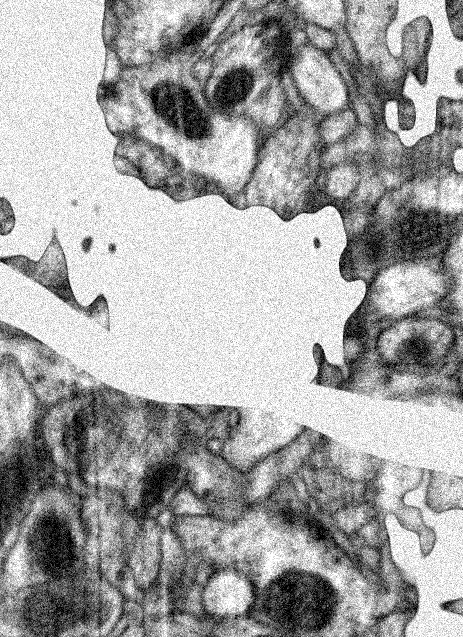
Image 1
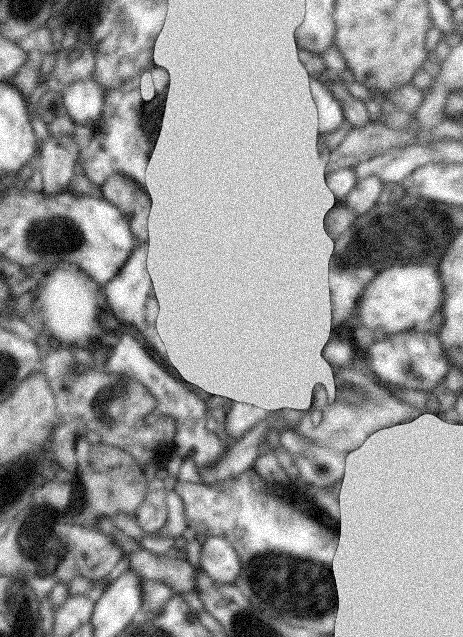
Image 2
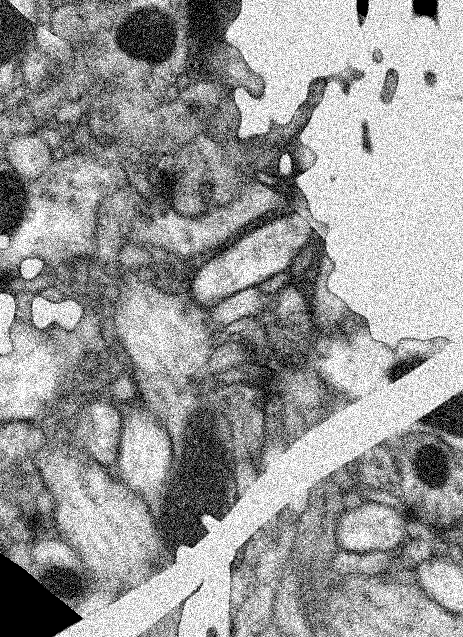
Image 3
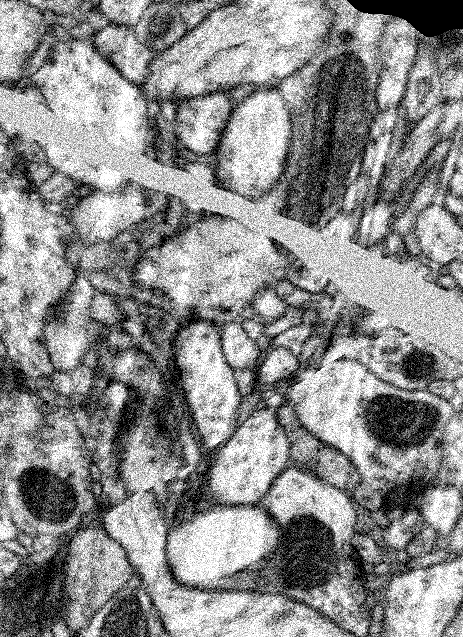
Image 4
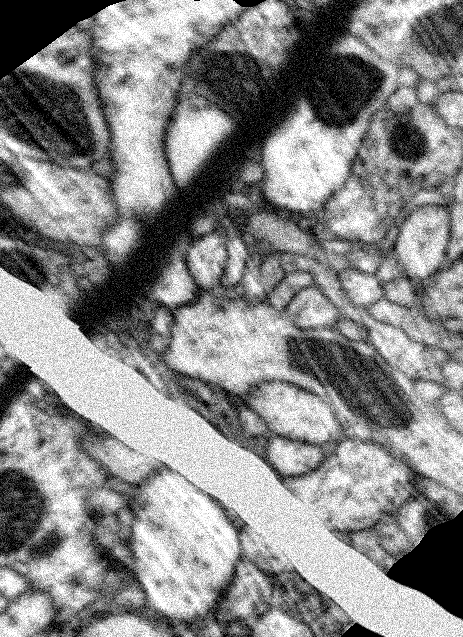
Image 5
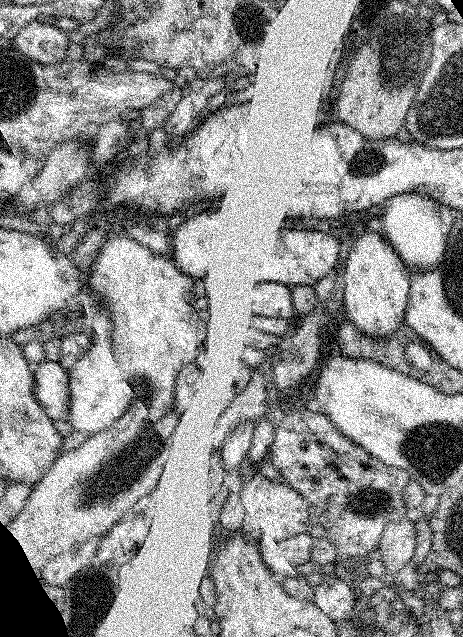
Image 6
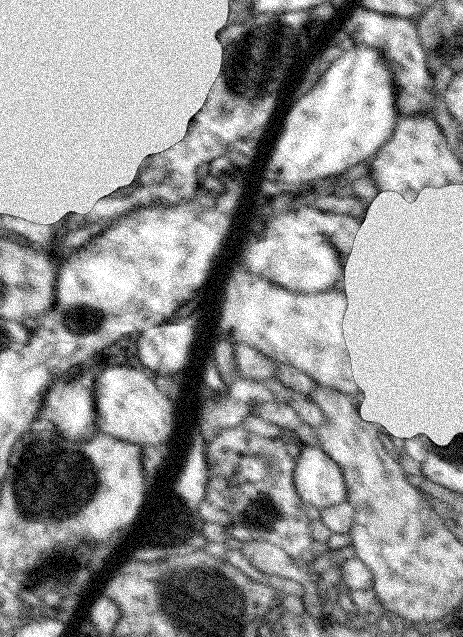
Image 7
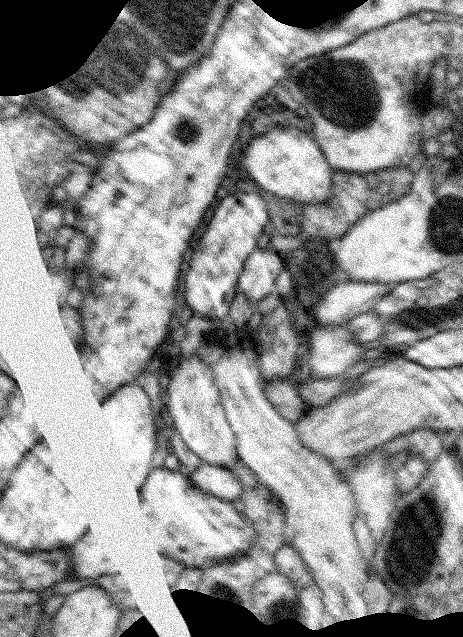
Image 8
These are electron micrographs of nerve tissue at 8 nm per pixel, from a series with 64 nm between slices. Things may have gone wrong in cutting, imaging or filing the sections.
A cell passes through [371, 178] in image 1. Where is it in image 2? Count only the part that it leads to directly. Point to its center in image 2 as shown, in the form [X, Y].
[364, 196]

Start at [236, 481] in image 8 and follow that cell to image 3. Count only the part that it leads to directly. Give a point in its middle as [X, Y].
[96, 431]

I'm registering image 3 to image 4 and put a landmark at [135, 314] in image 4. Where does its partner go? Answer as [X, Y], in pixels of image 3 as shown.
[152, 271]

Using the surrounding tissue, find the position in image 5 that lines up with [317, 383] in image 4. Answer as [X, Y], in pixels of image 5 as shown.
[305, 182]

